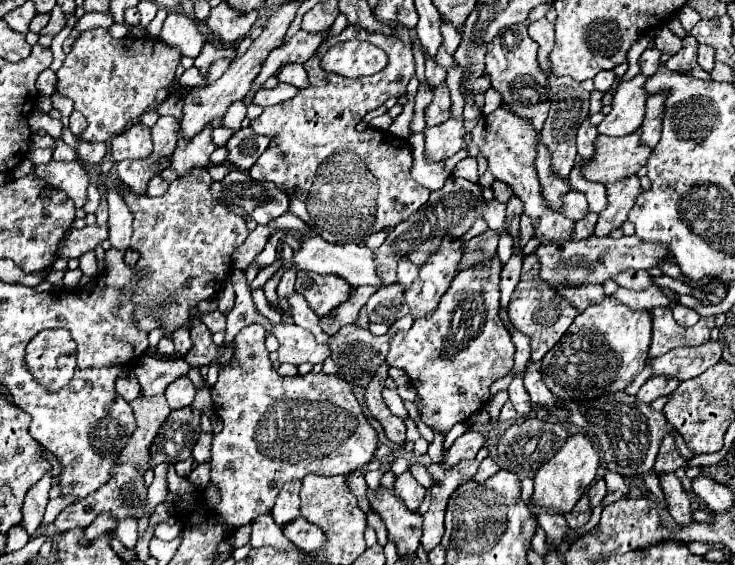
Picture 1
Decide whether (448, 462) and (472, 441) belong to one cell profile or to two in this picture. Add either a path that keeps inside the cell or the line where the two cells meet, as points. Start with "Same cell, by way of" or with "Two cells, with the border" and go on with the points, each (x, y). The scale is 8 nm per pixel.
Same cell, by way of (459, 450)

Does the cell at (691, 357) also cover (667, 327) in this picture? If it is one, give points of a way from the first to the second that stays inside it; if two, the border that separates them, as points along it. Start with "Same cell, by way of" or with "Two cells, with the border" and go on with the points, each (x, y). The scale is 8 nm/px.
Two cells, with the border (653, 359), (658, 358), (663, 354), (668, 354), (669, 352), (675, 351), (677, 348), (695, 347), (700, 346), (701, 344), (706, 344), (710, 339)

